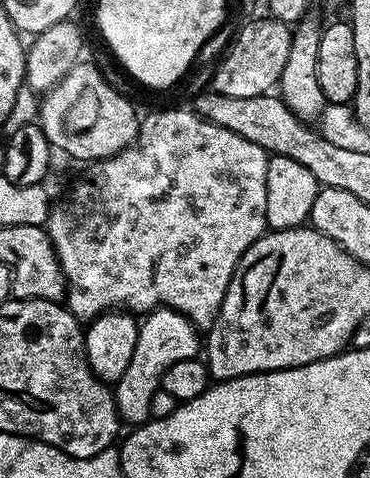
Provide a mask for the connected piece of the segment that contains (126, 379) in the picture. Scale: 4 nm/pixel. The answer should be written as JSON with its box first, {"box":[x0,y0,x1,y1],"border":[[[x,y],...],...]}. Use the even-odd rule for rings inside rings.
{"box":[113,308,200,427],"border":[[[159,308],[149,311],[138,327],[132,361],[124,371],[124,376],[120,376],[120,380],[113,387],[119,419],[123,423],[130,422],[131,427],[150,421],[152,396],[161,387],[164,372],[168,372],[168,368],[172,368],[176,360],[197,358],[199,354],[200,331],[193,322],[186,319],[179,310]]]}

